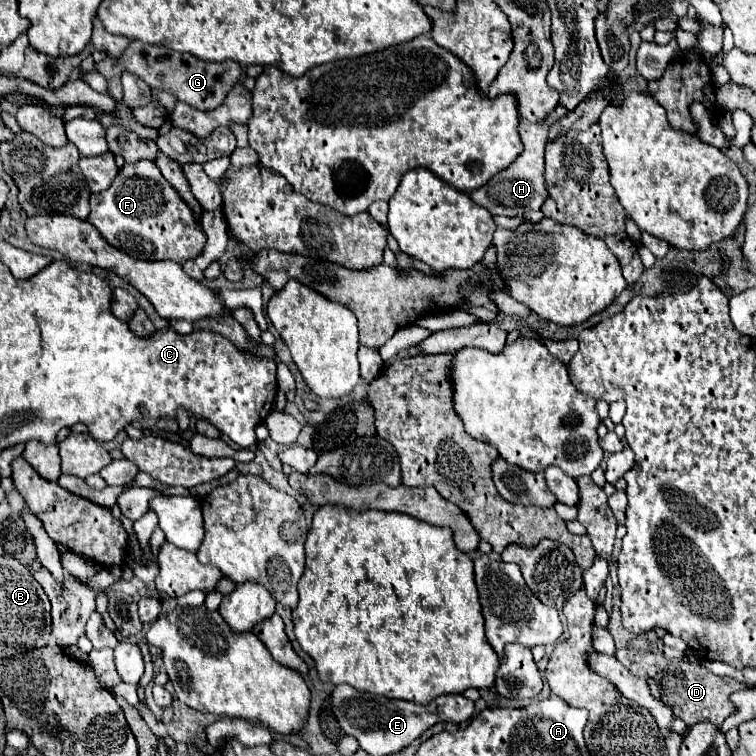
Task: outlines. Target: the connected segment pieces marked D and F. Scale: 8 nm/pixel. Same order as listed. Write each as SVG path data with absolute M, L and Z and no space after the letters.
M619 649L615 653L617 661L621 665L625 665L633 675L645 679L645 673L655 677L657 683L661 685L661 697L665 703L669 703L675 711L675 715L683 721L687 721L689 725L697 723L697 721L713 721L715 725L721 725L733 711L733 703L729 701L729 695L745 685L737 683L731 677L719 677L715 673L711 673L709 669L705 669L703 665L689 665L685 661L669 661L665 659L663 653L647 653L647 651L635 651L635 649Z
M147 159L123 165L107 191L91 195L91 213L87 221L109 245L145 261L169 259L183 265L187 259L201 255L207 243L199 217L163 177L155 161Z

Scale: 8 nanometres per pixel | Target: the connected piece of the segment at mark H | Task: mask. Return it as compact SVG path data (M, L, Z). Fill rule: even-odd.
M557 107L553 113L549 113L545 119L541 119L537 123L521 123L519 133L521 133L521 141L525 145L525 151L521 153L521 157L517 157L517 161L513 161L513 165L509 165L509 169L497 173L497 177L493 177L493 181L489 181L489 185L475 189L471 193L473 201L477 201L481 207L485 207L491 215L515 217L515 215L523 215L527 211L539 211L541 205L545 203L545 199L549 197L547 181L545 181L547 135L549 135L549 129L557 121L561 121L567 113L569 113L567 107Z

